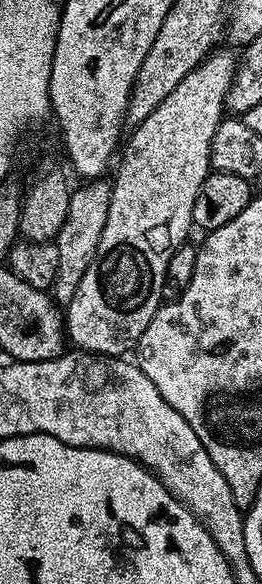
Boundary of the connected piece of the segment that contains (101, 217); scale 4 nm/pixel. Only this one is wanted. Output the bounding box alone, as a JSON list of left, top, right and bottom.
[54,180,112,304]

